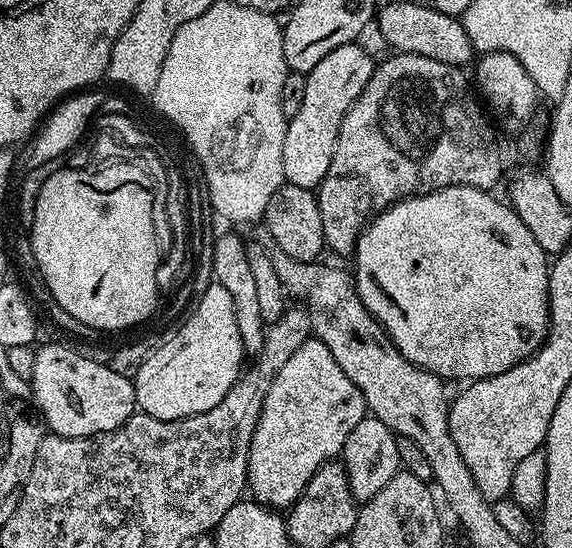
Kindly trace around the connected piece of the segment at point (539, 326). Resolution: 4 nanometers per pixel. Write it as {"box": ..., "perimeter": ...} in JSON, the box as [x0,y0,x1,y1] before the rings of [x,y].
{"box":[353,186,549,381],"perimeter":[[[449,186],[438,188],[436,192],[424,192],[418,196],[408,196],[406,200],[399,200],[396,204],[380,212],[362,232],[355,242],[353,261],[355,260],[355,272],[353,279],[355,289],[361,298],[361,302],[377,318],[377,322],[383,325],[387,331],[387,339],[391,340],[418,368],[424,368],[434,376],[444,381],[450,380],[484,380],[490,376],[501,374],[513,366],[517,366],[525,358],[542,346],[547,339],[547,323],[549,322],[549,256],[548,253],[537,246],[533,234],[529,234],[529,226],[517,218],[510,203],[498,200],[491,196],[490,191],[473,186]]]}

